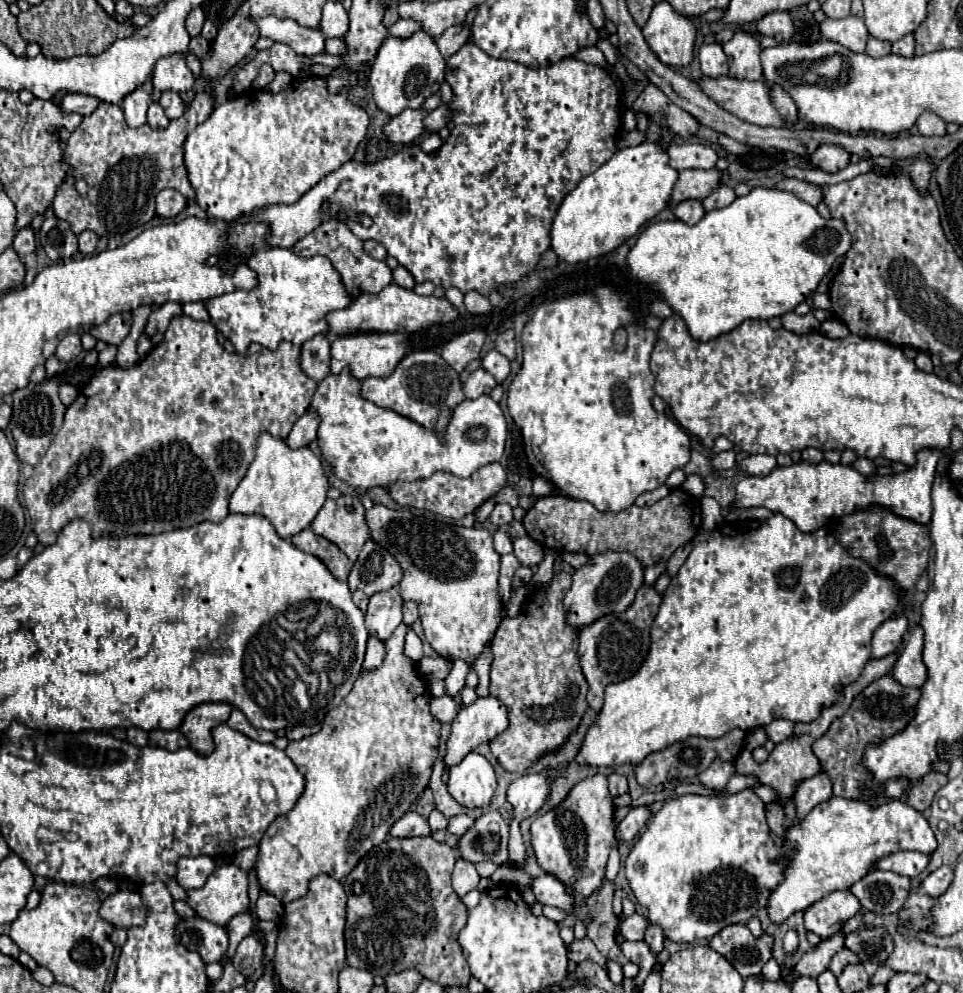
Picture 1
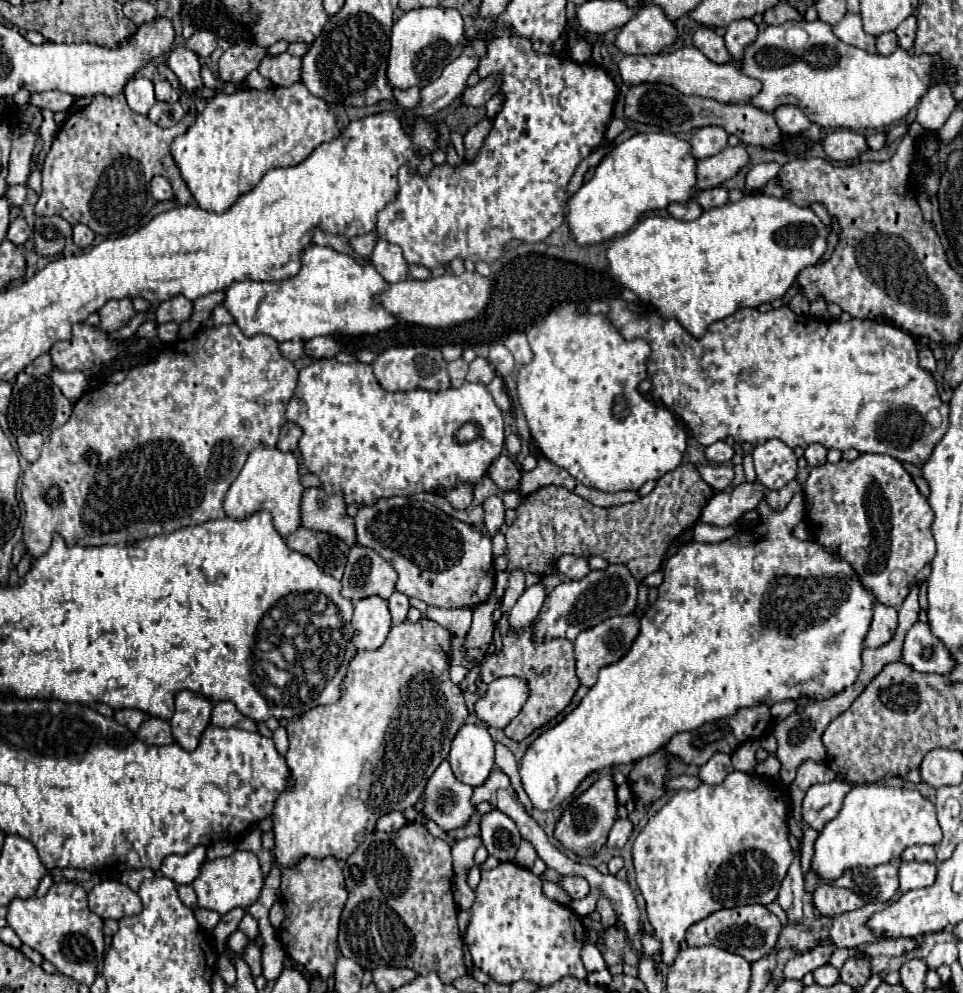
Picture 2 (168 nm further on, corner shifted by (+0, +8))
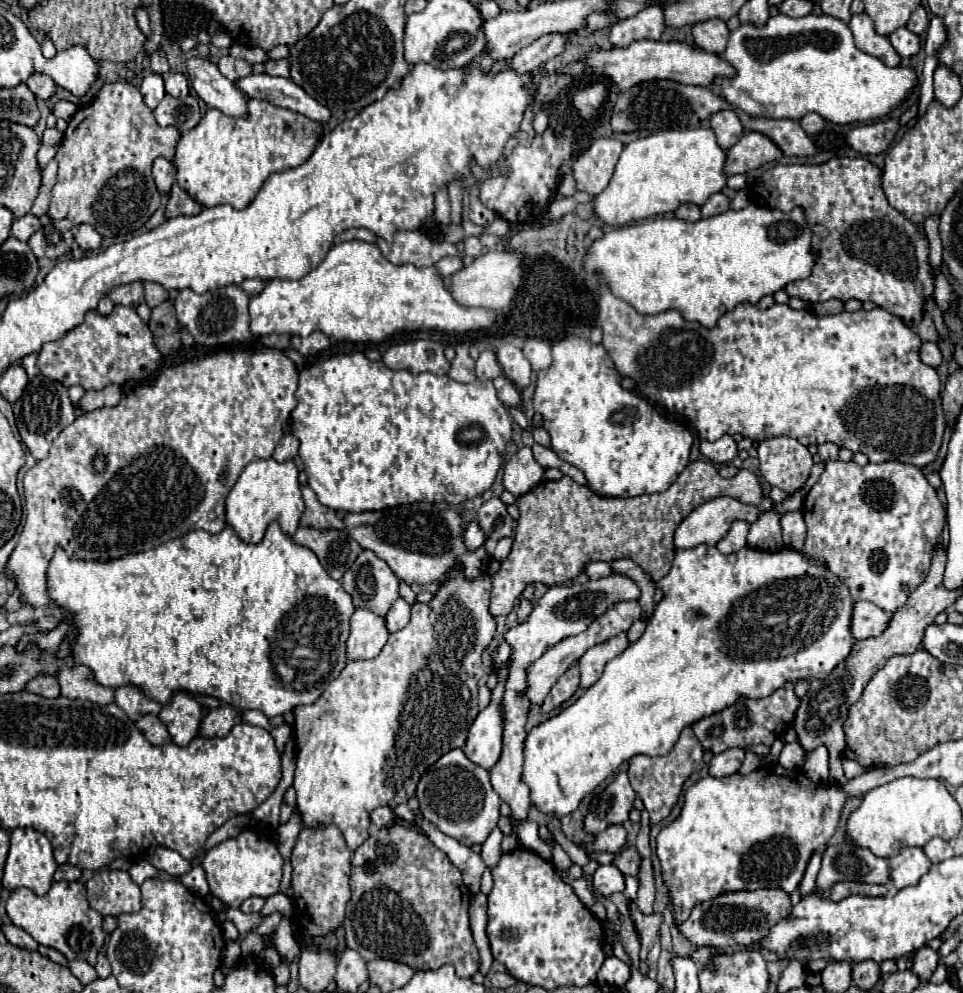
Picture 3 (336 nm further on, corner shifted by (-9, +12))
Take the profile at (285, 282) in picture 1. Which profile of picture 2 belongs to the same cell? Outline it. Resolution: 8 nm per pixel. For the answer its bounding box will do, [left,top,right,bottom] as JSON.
[223,245,397,341]

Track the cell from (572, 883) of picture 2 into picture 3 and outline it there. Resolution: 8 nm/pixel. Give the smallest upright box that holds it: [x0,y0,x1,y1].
[592,865,624,897]

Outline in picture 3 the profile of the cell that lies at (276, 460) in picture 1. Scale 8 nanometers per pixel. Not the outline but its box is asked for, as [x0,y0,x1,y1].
[226,457,304,543]

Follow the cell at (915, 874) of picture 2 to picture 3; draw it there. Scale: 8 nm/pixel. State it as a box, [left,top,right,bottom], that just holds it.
[890,847,932,889]

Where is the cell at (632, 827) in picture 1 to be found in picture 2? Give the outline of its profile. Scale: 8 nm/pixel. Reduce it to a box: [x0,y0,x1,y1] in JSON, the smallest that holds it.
[607,819,633,849]

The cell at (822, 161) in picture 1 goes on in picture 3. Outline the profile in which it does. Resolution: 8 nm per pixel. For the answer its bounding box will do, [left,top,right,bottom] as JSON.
[846,119,898,155]

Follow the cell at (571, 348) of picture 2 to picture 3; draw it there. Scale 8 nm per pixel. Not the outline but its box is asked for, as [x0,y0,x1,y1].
[534,335,692,497]

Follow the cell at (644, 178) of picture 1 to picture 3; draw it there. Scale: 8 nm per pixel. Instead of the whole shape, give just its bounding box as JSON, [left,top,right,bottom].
[592,129,726,227]

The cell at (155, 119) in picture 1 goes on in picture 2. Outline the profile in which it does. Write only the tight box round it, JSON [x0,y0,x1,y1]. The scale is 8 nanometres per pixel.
[149,101,185,127]

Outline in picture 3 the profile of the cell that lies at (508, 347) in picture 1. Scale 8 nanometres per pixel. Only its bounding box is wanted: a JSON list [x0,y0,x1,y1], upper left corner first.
[522,339,552,371]

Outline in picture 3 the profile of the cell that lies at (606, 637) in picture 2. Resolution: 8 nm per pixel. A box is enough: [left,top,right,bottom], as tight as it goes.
[580,633,628,687]

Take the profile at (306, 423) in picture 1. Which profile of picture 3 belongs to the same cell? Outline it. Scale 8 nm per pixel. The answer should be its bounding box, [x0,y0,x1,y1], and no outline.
[274,433,300,463]

